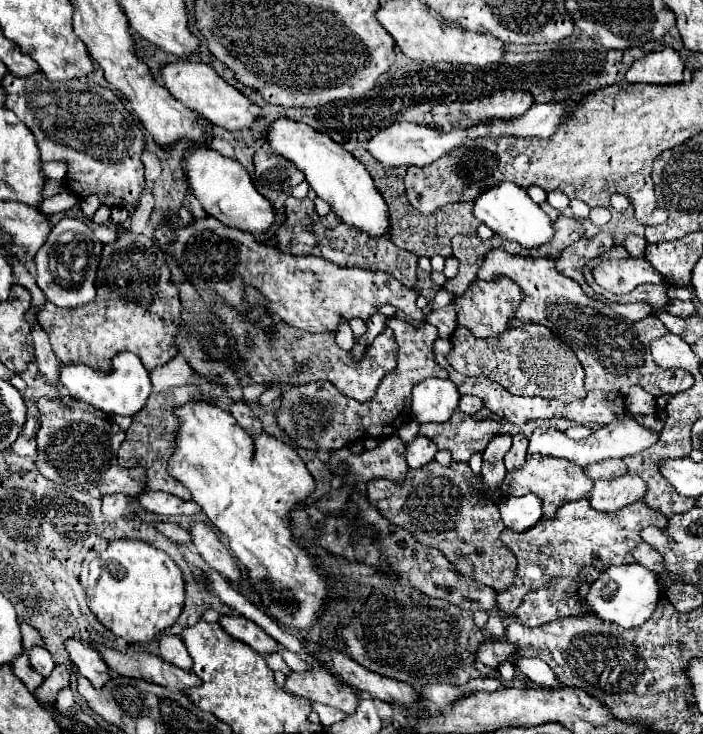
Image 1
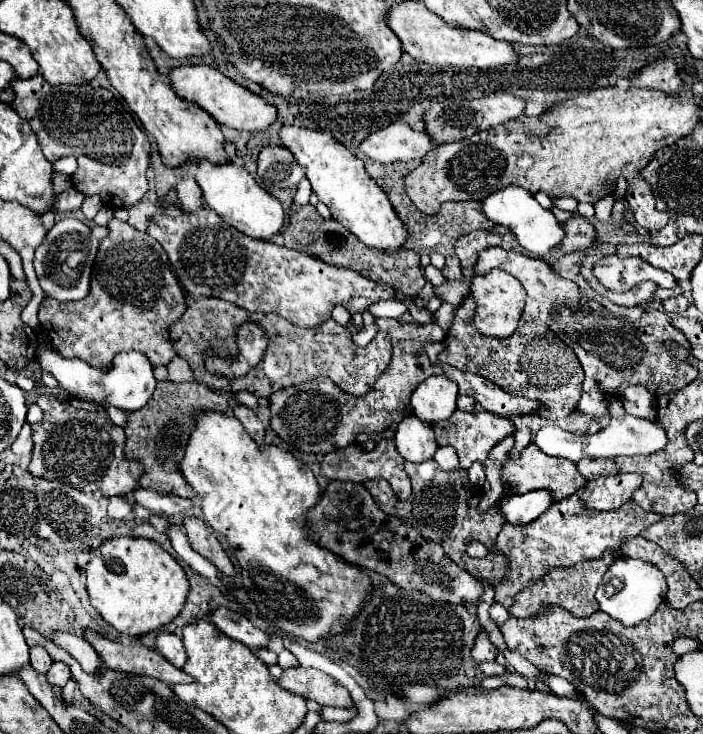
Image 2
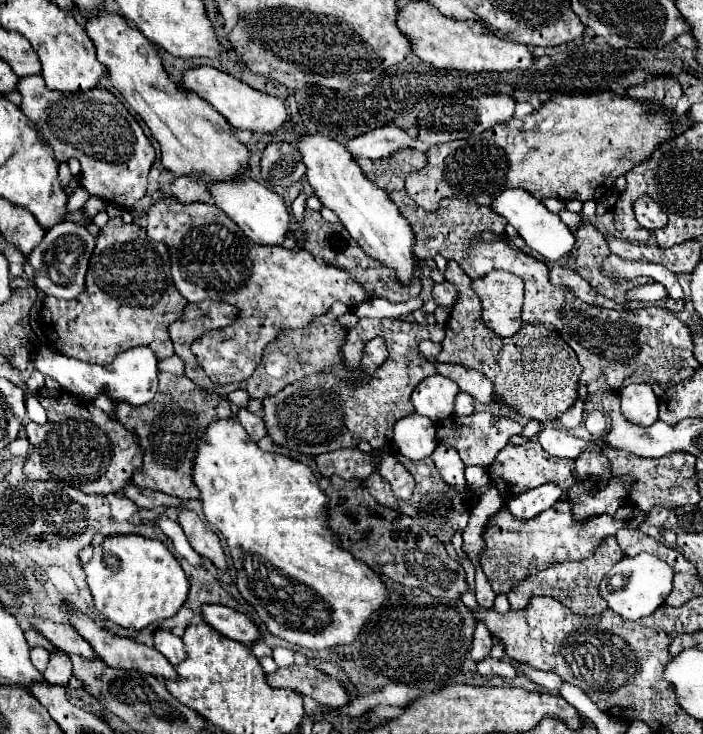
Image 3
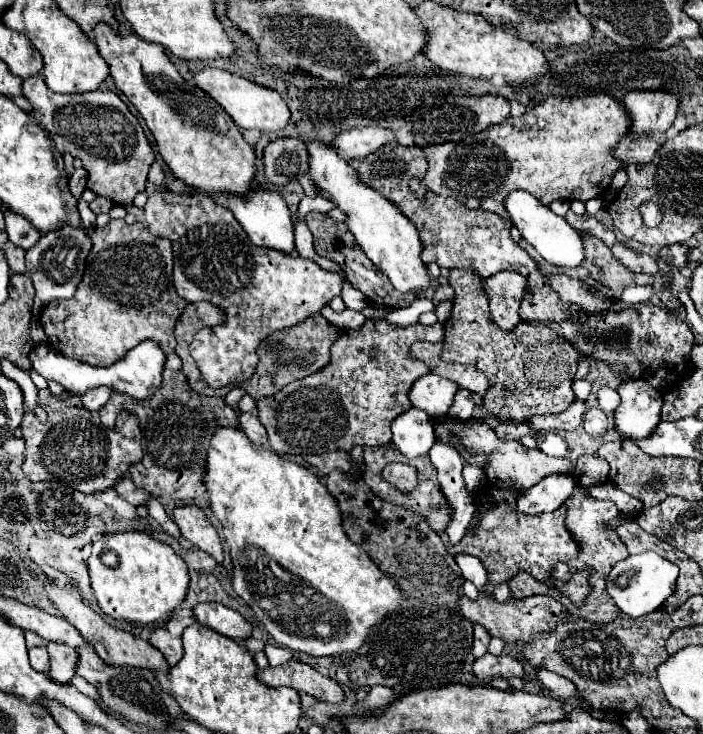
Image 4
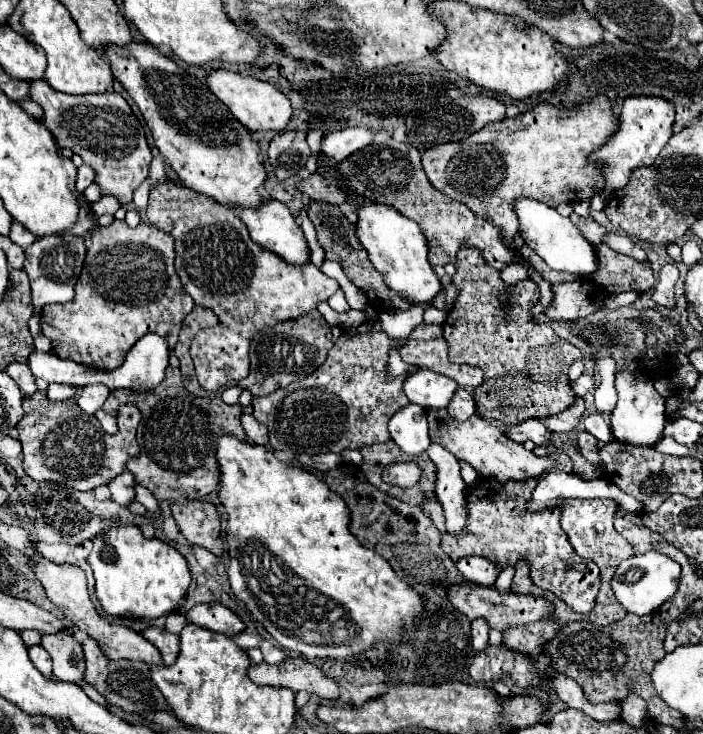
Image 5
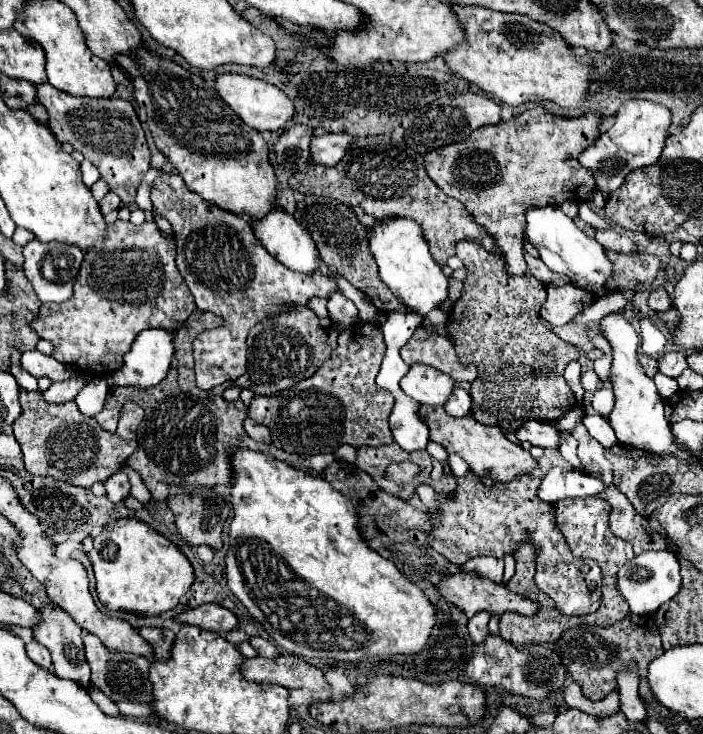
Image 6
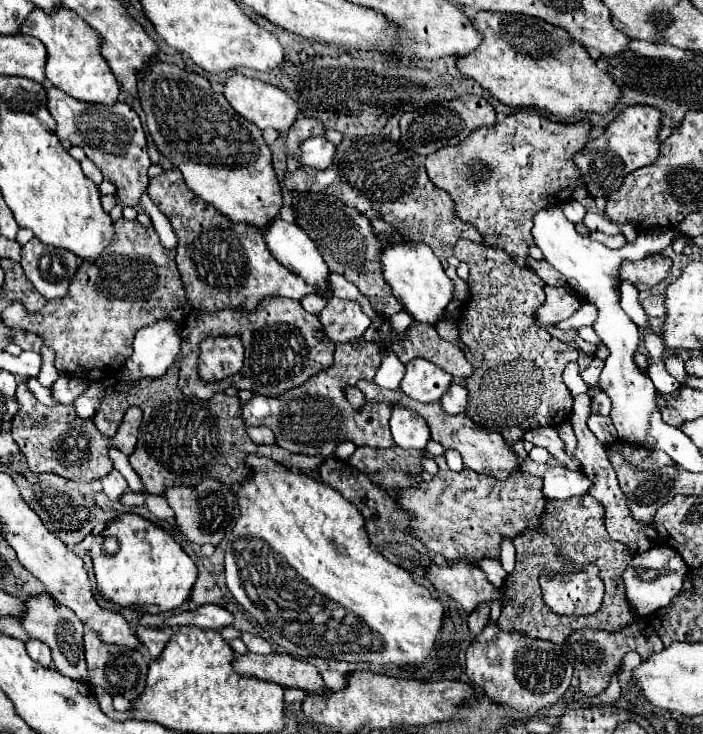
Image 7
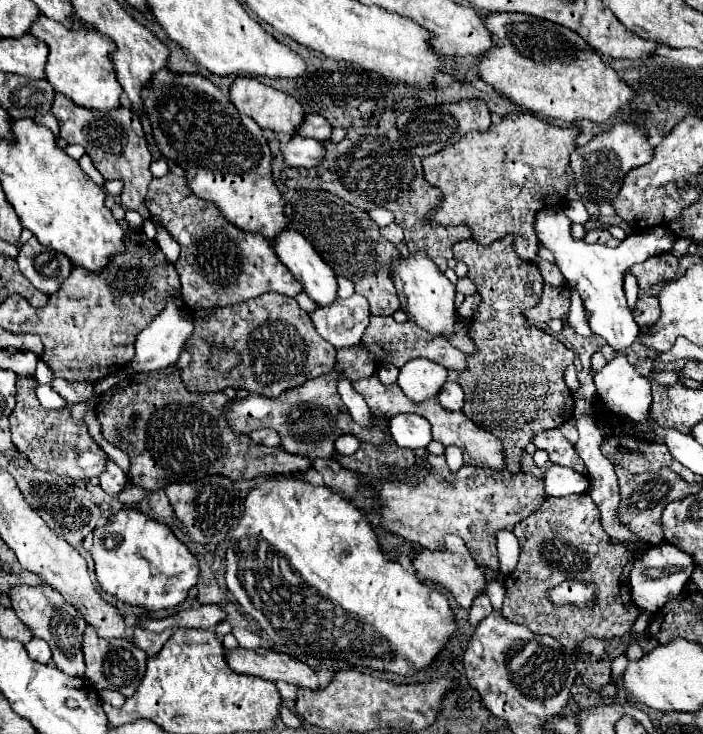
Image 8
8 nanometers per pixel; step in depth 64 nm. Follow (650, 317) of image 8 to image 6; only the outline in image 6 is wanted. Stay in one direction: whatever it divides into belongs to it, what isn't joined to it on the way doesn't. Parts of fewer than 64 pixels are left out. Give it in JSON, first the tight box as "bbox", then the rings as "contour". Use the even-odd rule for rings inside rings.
{"bbox":[648,287,672,312],"contour":[[[660,287],[650,294],[648,304],[650,304],[650,308],[656,310],[656,312],[666,312],[666,310],[670,308],[672,300],[670,300],[670,296],[666,290],[663,287]]]}

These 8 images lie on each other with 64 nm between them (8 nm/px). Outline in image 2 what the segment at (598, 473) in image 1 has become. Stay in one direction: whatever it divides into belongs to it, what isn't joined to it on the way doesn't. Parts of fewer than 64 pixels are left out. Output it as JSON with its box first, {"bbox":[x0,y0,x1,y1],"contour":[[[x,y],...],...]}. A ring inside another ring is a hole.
{"bbox":[578,458,619,480],"contour":[[[584,458],[580,460],[578,470],[580,470],[580,474],[582,474],[586,480],[617,475],[619,472],[616,462],[610,458]]]}

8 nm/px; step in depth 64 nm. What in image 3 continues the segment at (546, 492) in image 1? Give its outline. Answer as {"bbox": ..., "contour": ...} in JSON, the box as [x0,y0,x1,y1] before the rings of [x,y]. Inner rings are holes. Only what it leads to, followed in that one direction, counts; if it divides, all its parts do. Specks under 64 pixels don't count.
{"bbox":[488,440,578,494],"contour":[[[530,440],[522,446],[504,446],[504,450],[498,452],[498,458],[494,460],[494,464],[488,468],[490,470],[490,478],[502,486],[502,488],[510,488],[510,494],[520,494],[520,492],[528,492],[532,488],[538,488],[546,482],[554,482],[562,488],[564,494],[568,494],[568,490],[578,482],[576,472],[574,472],[574,460],[564,460],[564,458],[554,458],[548,456],[540,444],[536,440]]]}

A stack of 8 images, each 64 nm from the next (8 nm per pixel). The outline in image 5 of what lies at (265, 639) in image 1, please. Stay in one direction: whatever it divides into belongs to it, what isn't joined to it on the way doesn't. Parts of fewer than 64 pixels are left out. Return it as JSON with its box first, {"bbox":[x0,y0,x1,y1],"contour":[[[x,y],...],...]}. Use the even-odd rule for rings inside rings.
{"bbox":[188,604,246,636],"contour":[[[198,604],[188,612],[188,618],[198,626],[226,636],[236,636],[246,630],[246,624],[224,604]]]}

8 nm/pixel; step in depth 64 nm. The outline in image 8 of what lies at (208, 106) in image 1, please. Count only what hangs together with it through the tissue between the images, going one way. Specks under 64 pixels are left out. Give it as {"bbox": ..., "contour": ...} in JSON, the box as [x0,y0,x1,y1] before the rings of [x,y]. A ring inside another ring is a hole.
{"bbox":[230,76,304,134],"contour":[[[238,76],[232,84],[230,84],[230,100],[236,106],[236,110],[240,114],[246,114],[250,118],[256,120],[256,124],[264,130],[270,128],[278,134],[296,134],[296,126],[300,124],[300,120],[304,118],[304,110],[300,106],[300,102],[292,96],[288,96],[286,92],[274,90],[272,86],[266,86],[262,82],[258,82],[256,78],[248,78],[248,76]]]}

